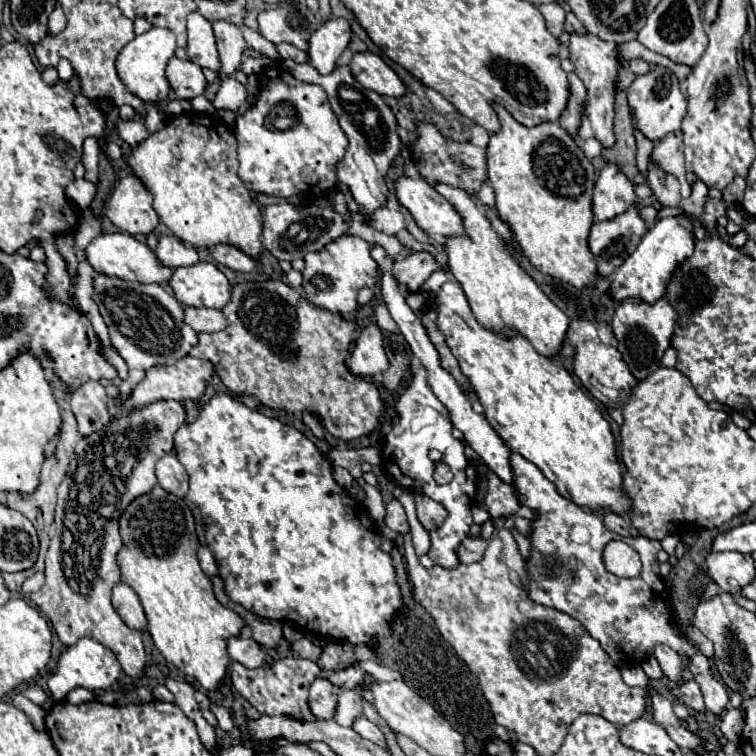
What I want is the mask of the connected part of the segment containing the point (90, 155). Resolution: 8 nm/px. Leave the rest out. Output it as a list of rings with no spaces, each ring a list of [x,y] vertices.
[[[87,138],[83,144],[83,166],[87,170],[85,178],[97,182],[97,162],[99,162],[99,142],[97,138]]]

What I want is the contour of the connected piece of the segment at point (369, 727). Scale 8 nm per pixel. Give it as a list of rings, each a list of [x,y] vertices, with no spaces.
[[[361,716],[361,718],[353,724],[353,730],[355,730],[361,738],[365,738],[365,740],[381,746],[381,748],[387,748],[387,742],[385,742],[383,732],[381,732],[373,722],[369,722],[365,716]]]

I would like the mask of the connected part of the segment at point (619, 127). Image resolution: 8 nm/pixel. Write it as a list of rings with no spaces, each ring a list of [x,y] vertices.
[[[623,90],[615,92],[615,146],[603,150],[603,158],[607,162],[619,164],[619,168],[635,180],[635,184],[643,184],[645,176],[637,170],[635,162],[635,136],[627,108],[627,94]]]

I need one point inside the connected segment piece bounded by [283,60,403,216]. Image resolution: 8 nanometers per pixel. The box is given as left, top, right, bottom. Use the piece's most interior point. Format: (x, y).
(368, 158)

